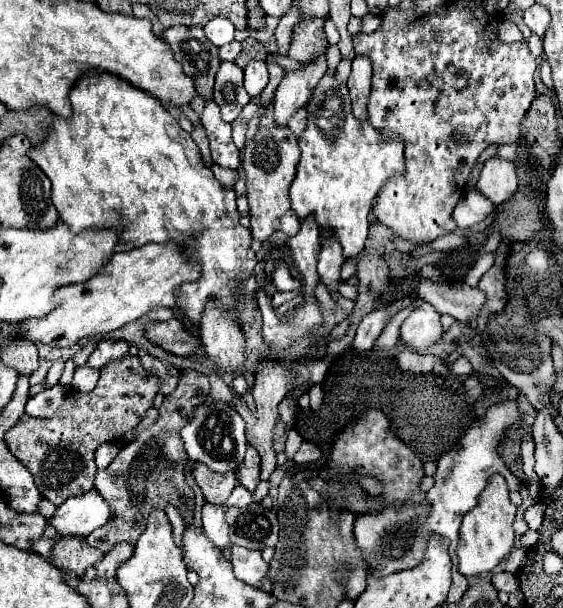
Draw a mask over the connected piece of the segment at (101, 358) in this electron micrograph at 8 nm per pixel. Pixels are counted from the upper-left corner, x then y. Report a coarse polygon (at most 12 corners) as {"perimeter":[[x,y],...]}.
{"perimeter":[[103,339],[87,365],[103,367],[121,359],[127,343]]}

